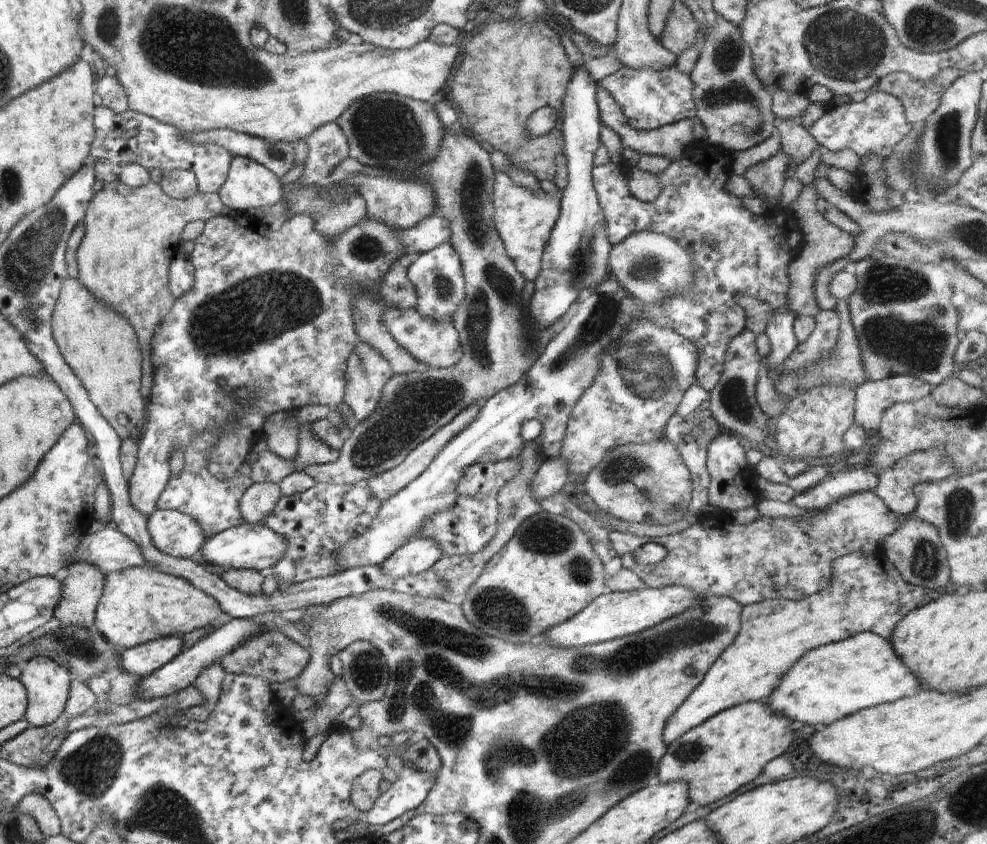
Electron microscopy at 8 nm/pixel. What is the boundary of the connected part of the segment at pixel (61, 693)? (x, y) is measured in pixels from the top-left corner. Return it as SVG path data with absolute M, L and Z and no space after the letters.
M36 654L26 662L22 662L20 682L27 689L30 704L27 707L26 719L32 727L41 727L52 724L64 712L64 704L68 698L70 688L70 674L66 668L54 658L46 658L46 654Z

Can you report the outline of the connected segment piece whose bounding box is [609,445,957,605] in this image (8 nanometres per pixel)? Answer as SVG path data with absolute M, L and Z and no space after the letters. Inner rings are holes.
M934 445L923 451L916 451L900 458L894 466L881 470L874 490L860 491L839 498L825 509L808 516L788 518L760 517L747 525L733 524L730 531L724 528L705 528L694 520L680 532L654 539L639 537L632 533L609 530L609 539L624 568L640 577L646 587L664 588L683 586L691 588L697 595L730 597L741 605L759 603L763 600L786 598L799 601L814 593L823 591L832 578L832 565L841 556L863 551L870 555L881 551L887 536L898 530L905 517L913 516L918 504L914 486L934 482L954 475L955 462L942 445ZM645 542L657 542L666 548L665 558L652 566L646 566L634 559L634 551Z

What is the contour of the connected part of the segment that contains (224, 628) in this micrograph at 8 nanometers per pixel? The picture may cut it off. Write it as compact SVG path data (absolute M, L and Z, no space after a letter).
M232 619L222 625L219 629L214 629L208 633L189 649L182 649L176 658L161 666L158 671L152 672L151 675L139 678L136 688L130 689L129 702L132 701L149 701L165 696L175 695L178 691L184 690L187 686L193 684L198 678L204 667L210 666L215 660L221 659L228 652L232 652L236 645L239 645L244 639L253 637L261 633L262 629L268 629L266 626L258 624L252 619Z

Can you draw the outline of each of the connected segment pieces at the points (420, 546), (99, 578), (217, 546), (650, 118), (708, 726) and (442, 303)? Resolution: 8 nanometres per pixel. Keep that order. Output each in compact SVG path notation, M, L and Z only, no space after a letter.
M414 538L399 546L381 564L381 567L387 576L396 580L430 570L442 556L443 552L437 542Z
M82 560L74 561L68 566L68 576L61 584L62 602L55 610L61 626L78 625L92 629L95 624L96 607L105 587L104 572Z
M247 523L232 527L207 537L198 559L216 571L228 569L254 569L260 572L275 564L285 555L287 544L284 537L263 524Z
M675 65L659 71L621 66L616 72L605 76L598 84L620 105L628 122L638 131L648 132L677 120L691 119L695 116L691 95L693 82L690 76L680 72Z
M750 701L720 711L667 746L658 767L657 782L685 783L691 805L708 806L711 802L736 792L742 784L750 784L763 771L768 761L784 755L794 738L794 731L790 729L791 723L790 719L777 715L766 701Z
M444 241L437 247L419 255L407 268L407 277L412 281L417 292L417 305L415 309L423 316L435 321L441 321L454 316L457 308L463 303L465 297L465 278L453 244Z

